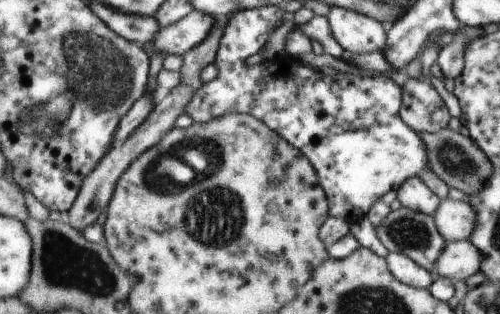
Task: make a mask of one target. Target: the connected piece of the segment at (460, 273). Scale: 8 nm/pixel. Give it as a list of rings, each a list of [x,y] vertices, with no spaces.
[[[469,239],[448,242],[445,251],[438,259],[438,269],[435,273],[453,282],[460,279],[465,281],[479,271],[482,271],[482,253]]]

